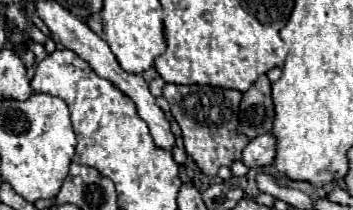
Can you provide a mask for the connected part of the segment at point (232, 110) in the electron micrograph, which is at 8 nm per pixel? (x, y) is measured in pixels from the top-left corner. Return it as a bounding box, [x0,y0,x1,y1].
[164,85,248,175]

